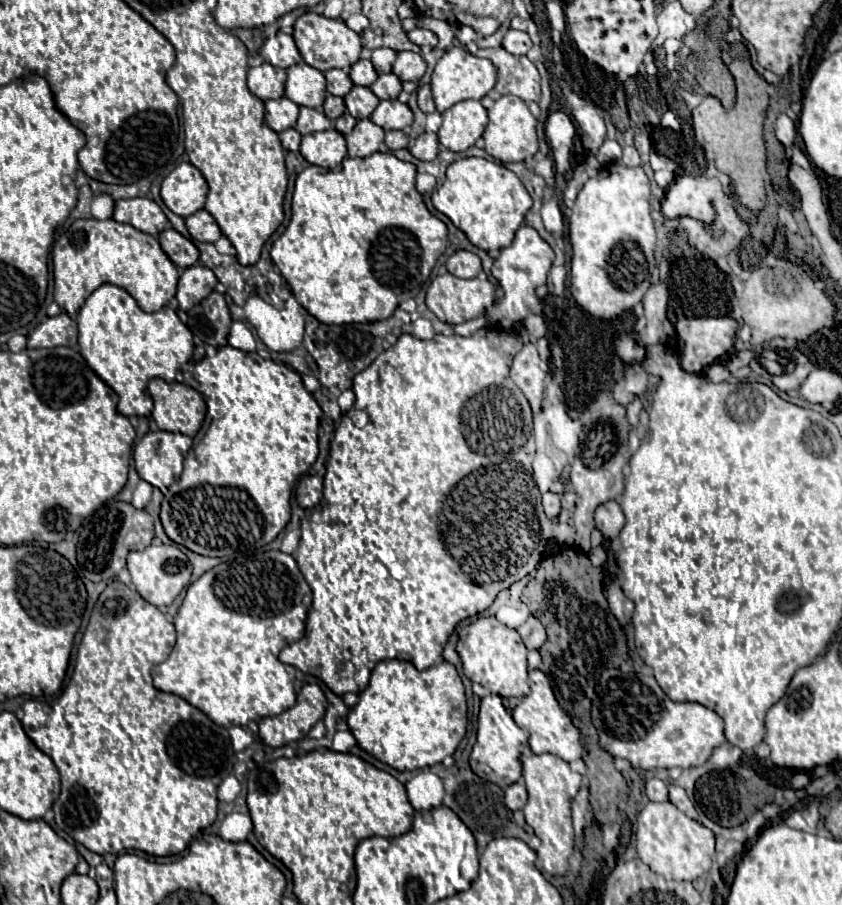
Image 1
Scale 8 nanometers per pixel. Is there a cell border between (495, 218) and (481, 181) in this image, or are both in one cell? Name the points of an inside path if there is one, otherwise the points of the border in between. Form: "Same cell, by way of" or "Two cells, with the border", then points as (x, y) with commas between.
Same cell, by way of (494, 197)

